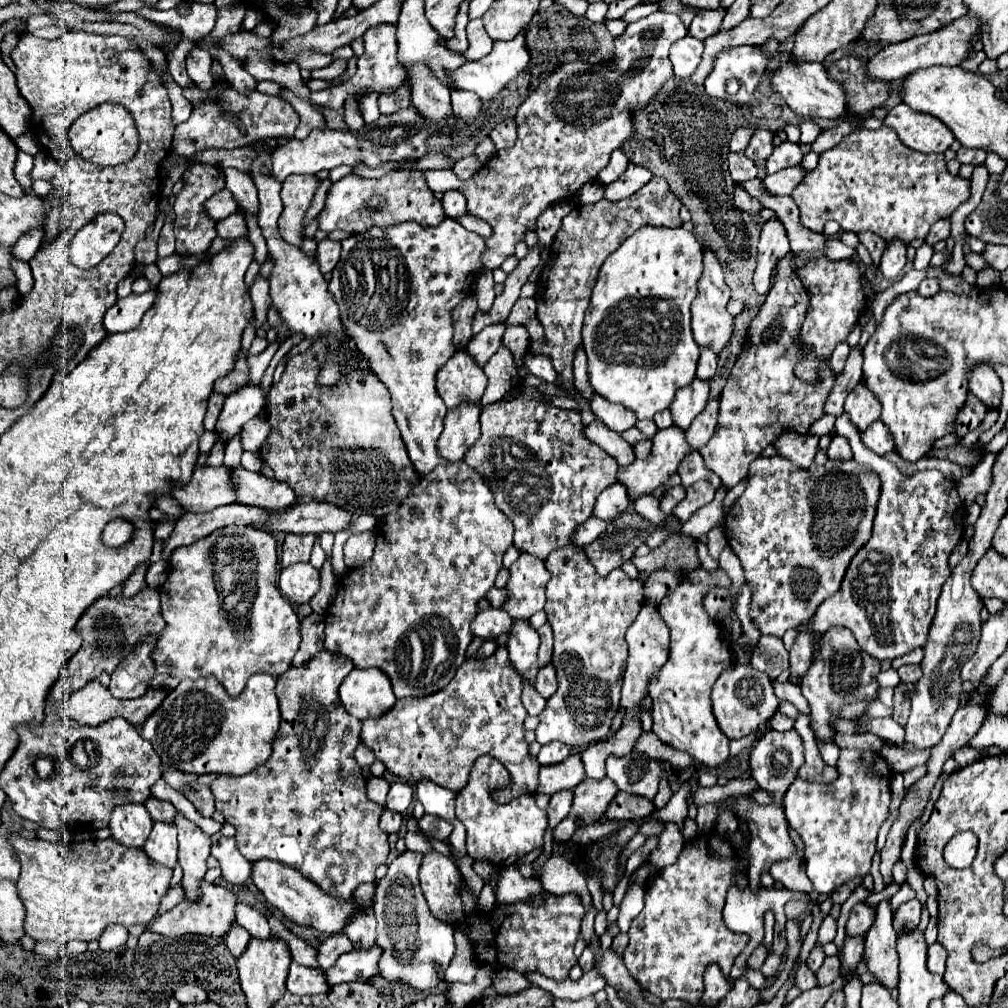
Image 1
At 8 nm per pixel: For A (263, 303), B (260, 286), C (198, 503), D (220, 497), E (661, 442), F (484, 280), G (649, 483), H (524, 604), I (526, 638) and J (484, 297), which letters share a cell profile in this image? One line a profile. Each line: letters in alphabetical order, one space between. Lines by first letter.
A B
C D
E G
F J
H
I

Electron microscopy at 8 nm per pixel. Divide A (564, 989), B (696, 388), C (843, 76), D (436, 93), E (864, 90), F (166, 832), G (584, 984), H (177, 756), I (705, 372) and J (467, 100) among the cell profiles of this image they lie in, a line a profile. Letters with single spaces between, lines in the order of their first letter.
A G
B
C E
D
F
H
I
J

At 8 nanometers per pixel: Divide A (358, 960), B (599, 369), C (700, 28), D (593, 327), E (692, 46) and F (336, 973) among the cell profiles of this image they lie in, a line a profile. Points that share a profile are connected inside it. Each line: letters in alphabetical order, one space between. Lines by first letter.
A F
B D
C
E

